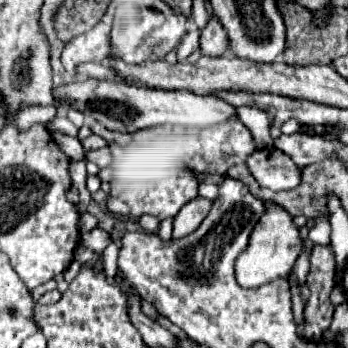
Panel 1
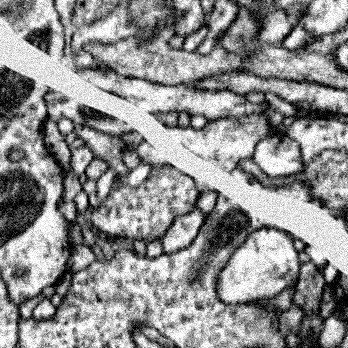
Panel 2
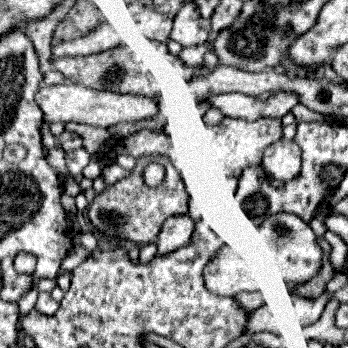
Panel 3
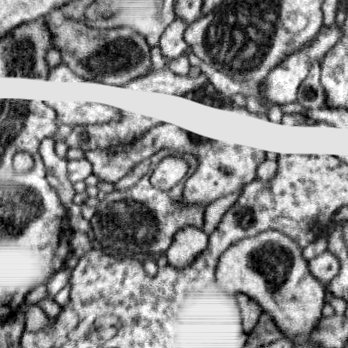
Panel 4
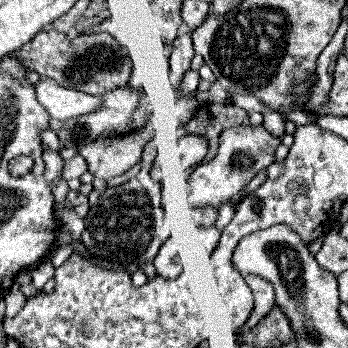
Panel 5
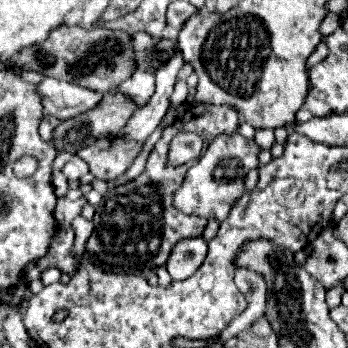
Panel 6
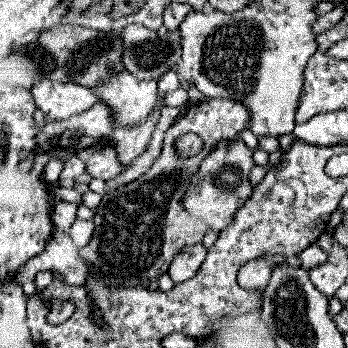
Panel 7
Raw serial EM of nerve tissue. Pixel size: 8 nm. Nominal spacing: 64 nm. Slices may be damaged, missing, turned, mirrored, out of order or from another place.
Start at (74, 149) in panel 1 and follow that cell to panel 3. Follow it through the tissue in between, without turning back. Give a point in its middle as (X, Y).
(50, 141)

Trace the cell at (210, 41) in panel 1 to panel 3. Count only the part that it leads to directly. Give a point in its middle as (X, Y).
(230, 8)

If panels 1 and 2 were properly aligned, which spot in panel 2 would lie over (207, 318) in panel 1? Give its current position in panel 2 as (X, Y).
(196, 334)

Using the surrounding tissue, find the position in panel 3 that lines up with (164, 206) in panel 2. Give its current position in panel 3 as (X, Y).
(158, 202)

